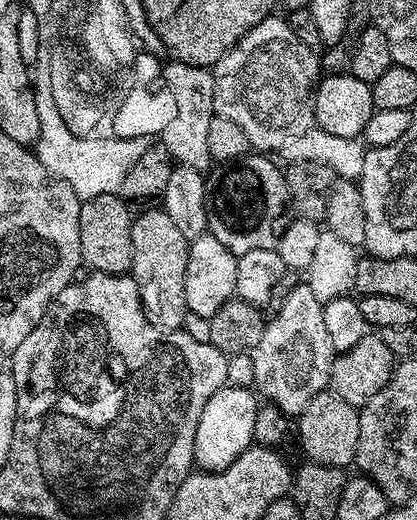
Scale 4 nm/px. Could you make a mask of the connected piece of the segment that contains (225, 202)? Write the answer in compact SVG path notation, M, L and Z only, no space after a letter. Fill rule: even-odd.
M247 155L218 163L206 177L206 227L236 255L275 248L288 224L290 196L286 175L266 155Z

